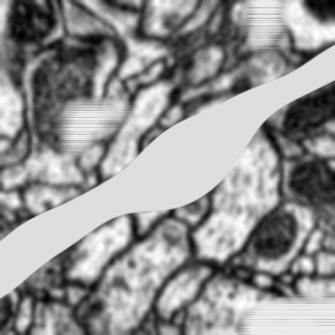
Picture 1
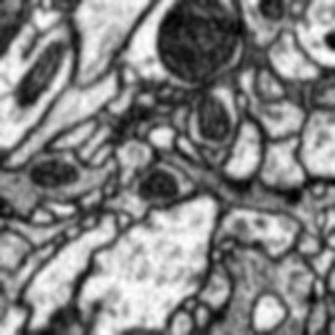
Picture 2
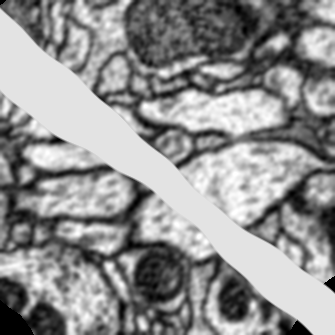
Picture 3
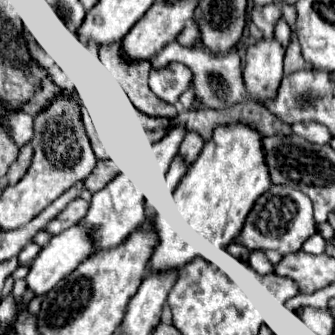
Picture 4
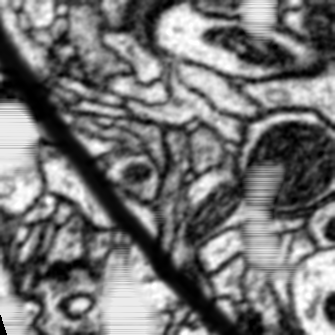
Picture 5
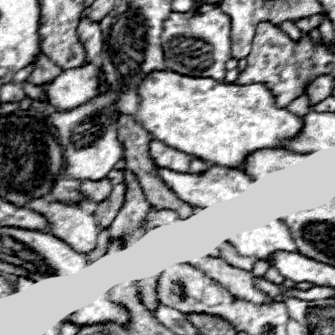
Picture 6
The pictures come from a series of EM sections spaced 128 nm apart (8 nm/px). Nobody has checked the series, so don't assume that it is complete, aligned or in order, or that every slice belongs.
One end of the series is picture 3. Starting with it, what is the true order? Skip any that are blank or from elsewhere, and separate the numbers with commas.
3, 1, 4, 6, 5, 2

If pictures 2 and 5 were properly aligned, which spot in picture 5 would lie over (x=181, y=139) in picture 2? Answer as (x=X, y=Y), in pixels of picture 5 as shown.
(x=183, y=183)

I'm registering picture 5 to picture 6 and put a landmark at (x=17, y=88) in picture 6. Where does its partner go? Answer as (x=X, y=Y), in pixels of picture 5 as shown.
(x=300, y=236)

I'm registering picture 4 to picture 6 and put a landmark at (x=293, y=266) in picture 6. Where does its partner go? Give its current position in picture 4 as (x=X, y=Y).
(x=46, y=270)

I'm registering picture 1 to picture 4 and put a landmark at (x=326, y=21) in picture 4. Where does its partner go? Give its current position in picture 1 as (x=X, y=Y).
(x=307, y=15)

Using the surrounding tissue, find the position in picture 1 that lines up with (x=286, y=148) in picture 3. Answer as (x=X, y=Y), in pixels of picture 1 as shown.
(x=238, y=68)

